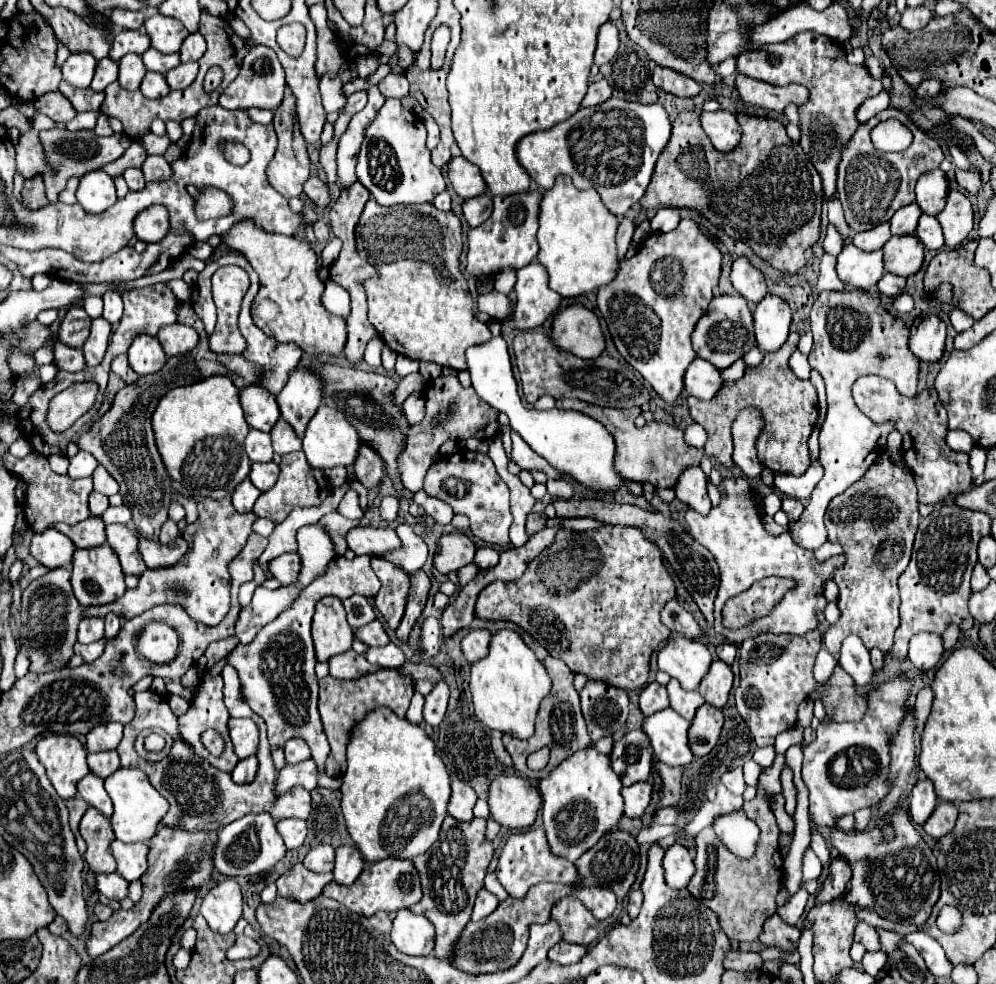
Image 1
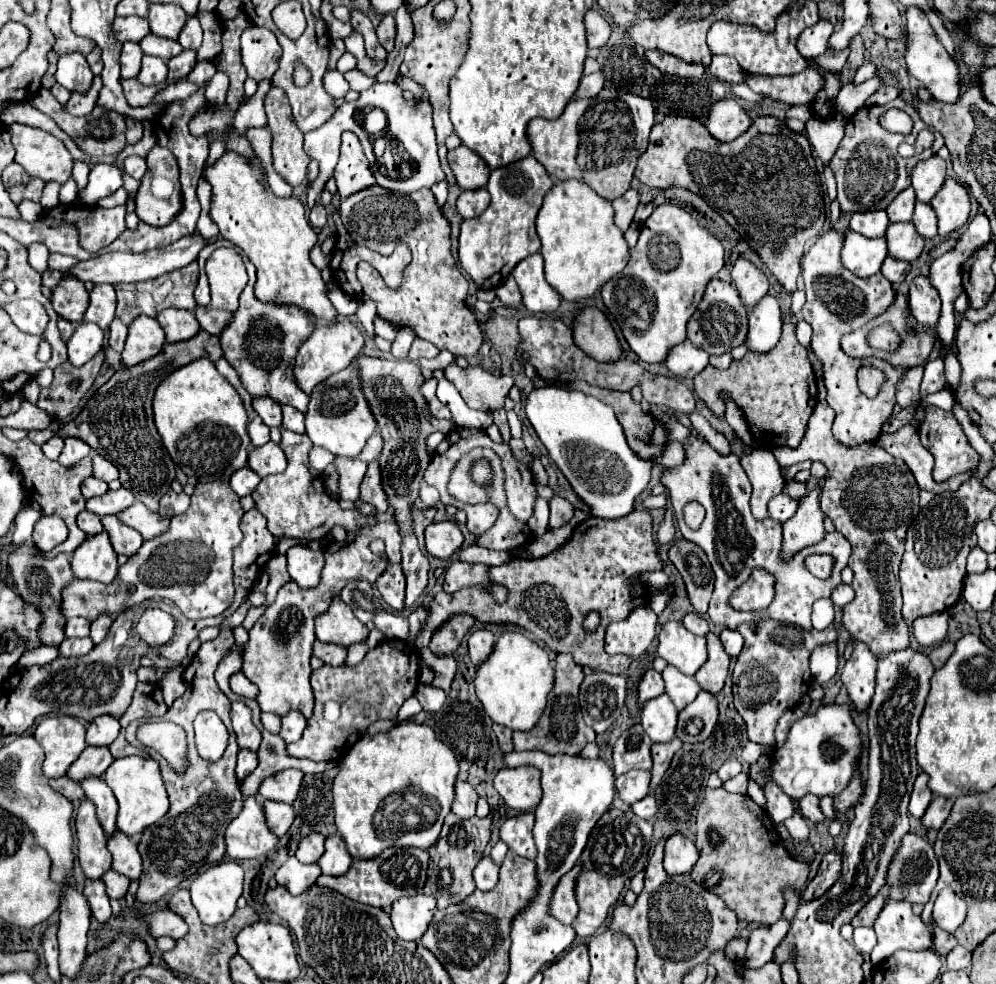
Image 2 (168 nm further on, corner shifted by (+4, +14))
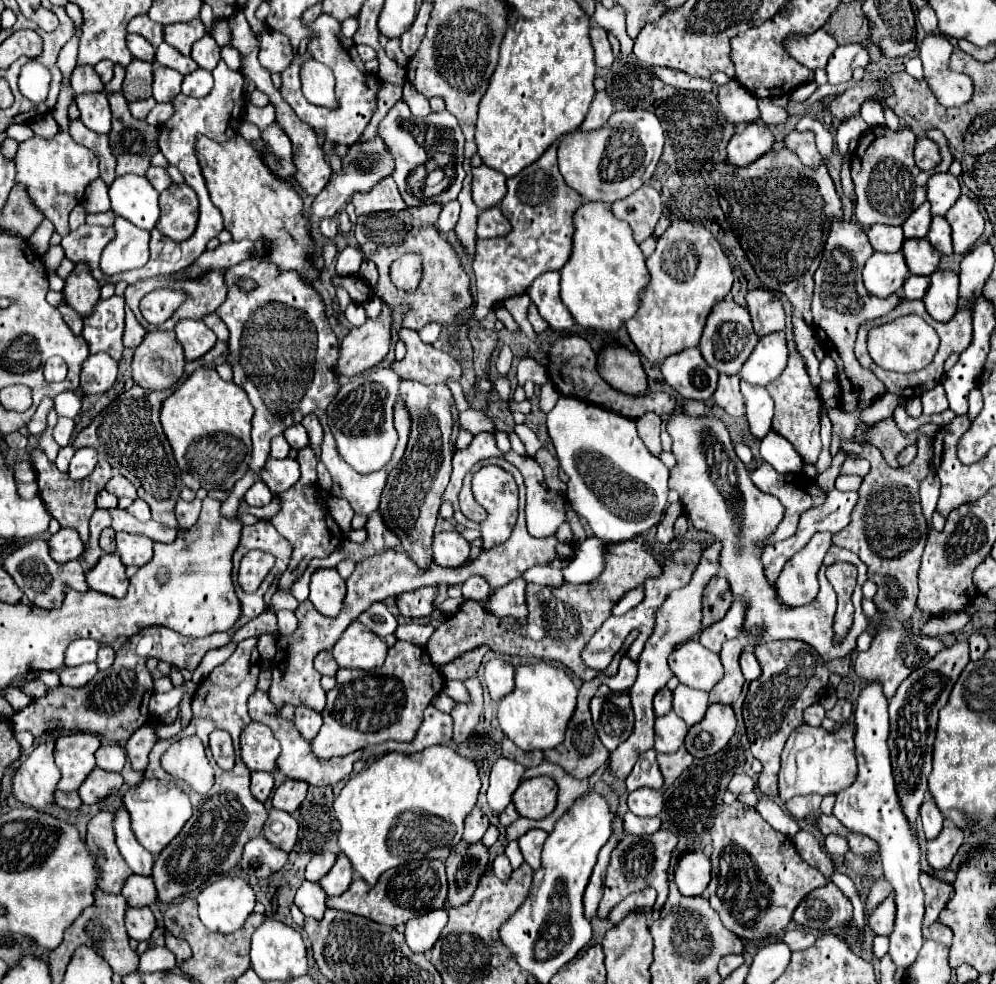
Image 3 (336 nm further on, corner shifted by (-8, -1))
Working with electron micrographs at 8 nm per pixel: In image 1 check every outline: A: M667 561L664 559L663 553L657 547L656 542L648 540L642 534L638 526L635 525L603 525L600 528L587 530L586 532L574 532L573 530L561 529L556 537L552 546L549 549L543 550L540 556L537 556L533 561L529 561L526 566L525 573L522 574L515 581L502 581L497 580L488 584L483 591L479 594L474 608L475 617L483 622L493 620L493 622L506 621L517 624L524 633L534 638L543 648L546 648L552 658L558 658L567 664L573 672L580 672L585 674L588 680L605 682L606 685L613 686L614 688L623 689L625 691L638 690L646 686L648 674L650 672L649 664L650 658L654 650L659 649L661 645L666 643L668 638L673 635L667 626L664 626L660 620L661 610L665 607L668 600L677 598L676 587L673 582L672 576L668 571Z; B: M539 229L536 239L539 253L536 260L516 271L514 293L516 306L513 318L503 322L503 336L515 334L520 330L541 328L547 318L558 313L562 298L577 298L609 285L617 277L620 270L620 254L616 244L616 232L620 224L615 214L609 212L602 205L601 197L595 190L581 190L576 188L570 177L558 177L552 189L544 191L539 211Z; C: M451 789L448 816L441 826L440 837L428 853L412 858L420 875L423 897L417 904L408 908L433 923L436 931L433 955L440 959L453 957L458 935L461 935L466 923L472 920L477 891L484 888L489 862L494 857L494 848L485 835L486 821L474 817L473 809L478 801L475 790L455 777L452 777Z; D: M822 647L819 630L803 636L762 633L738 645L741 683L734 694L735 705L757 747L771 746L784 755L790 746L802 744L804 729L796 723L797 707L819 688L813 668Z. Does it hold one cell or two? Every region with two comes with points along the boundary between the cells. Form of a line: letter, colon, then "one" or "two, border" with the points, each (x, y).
A: one
B: two, border (536, 260), (546, 269), (548, 286), (562, 297)
C: two, border (448, 816), (457, 821), (470, 821), (474, 819)
D: two, border (795, 722), (774, 739), (774, 746)

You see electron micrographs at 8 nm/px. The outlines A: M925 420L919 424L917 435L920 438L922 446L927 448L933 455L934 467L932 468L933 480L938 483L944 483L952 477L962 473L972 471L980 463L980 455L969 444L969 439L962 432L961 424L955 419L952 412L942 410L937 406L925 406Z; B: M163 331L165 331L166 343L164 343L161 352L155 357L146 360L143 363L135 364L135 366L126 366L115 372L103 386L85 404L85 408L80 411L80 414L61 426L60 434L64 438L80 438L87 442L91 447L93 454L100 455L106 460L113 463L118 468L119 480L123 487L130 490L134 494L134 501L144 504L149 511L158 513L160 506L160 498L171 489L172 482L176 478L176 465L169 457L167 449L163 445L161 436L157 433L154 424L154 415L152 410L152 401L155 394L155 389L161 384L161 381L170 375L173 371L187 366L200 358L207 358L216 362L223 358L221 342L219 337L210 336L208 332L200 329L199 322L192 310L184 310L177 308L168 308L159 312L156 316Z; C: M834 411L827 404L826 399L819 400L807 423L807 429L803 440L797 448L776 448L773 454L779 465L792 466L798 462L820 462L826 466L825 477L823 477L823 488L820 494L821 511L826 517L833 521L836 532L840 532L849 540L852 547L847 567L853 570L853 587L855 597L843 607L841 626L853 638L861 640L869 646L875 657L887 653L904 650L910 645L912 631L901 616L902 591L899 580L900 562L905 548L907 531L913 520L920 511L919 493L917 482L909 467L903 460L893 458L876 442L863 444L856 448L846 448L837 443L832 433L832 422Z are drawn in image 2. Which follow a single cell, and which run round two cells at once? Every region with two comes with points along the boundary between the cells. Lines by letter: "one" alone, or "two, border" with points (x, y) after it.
A: one
B: two, border (199, 328), (194, 335), (187, 339), (166, 342)
C: one

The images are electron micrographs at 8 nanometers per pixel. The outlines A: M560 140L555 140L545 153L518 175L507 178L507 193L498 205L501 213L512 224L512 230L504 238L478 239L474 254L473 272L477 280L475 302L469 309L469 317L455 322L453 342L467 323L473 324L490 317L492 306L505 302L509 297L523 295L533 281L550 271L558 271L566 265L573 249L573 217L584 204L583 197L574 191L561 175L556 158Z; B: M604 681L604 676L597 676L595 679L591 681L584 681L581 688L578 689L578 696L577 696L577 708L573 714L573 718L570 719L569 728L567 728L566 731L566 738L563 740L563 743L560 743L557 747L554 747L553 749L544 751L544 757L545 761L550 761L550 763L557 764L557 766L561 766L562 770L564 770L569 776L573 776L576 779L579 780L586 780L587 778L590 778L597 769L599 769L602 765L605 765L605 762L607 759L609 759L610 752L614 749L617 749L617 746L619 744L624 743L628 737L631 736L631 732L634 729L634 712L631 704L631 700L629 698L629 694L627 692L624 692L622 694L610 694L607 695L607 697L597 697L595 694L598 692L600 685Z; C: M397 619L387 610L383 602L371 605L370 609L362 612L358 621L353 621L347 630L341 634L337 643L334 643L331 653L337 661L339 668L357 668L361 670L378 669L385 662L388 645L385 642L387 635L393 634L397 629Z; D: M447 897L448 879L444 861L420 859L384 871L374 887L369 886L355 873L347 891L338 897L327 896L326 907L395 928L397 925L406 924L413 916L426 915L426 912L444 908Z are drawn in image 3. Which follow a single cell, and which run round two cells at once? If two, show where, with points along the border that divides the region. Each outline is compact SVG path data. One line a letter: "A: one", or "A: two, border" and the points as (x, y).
A: one
B: two, border (595, 695), (589, 704), (592, 725), (600, 742), (610, 751)
C: two, border (358, 621), (371, 630), (384, 638)
D: one

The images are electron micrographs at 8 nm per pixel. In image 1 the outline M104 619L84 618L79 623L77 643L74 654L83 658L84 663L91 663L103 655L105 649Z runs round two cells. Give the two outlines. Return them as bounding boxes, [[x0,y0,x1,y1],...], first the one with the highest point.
[[77,618,104,645],[74,639,106,663]]

